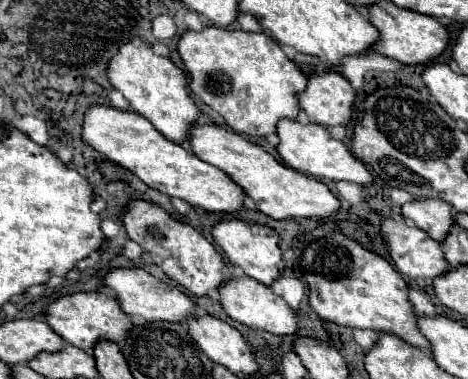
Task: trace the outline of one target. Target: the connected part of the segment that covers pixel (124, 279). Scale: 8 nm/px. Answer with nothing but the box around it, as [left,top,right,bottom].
[105,268,195,322]

